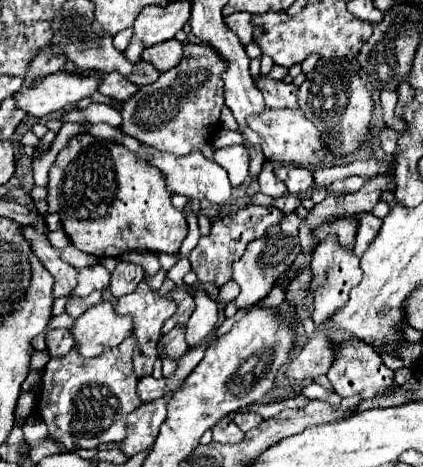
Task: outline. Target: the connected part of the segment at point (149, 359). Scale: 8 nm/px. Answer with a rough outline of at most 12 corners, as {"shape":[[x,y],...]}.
{"shape":[[145,276],[135,292],[115,302],[133,316],[139,378],[153,372],[161,326],[177,304],[155,292]]}

